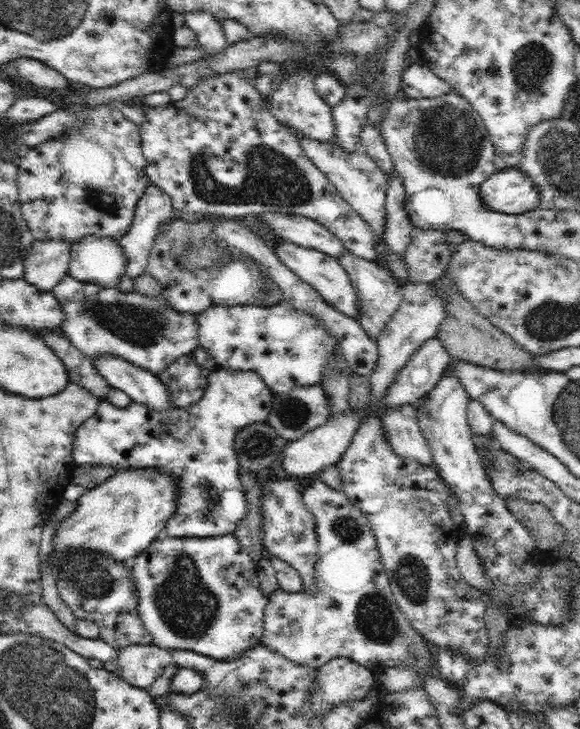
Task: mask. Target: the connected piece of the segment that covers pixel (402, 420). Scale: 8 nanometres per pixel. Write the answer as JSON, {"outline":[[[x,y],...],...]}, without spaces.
{"outline":[[[417,406],[388,408],[381,418],[388,444],[402,458],[433,465],[433,456],[420,428]]]}

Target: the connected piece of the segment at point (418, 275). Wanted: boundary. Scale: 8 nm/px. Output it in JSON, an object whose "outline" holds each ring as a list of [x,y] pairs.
{"outline":[[[413,226],[405,251],[403,259],[408,271],[402,283],[432,283],[447,272],[453,248],[446,242],[444,232]]]}

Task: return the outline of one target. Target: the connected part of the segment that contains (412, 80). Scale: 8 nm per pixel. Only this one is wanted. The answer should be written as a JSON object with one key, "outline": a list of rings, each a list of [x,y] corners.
{"outline":[[[412,63],[404,70],[401,87],[406,98],[437,97],[453,91],[428,65],[416,63]]]}

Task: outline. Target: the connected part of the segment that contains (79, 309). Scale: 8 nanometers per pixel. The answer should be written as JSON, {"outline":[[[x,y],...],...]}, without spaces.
{"outline":[[[68,274],[60,278],[60,282],[54,286],[52,291],[60,302],[65,316],[65,321],[58,330],[88,358],[117,356],[157,375],[166,370],[180,356],[191,354],[193,350],[200,347],[200,343],[196,340],[195,313],[176,311],[164,300],[156,300],[137,291],[124,293],[116,286],[96,285],[78,280]]]}

